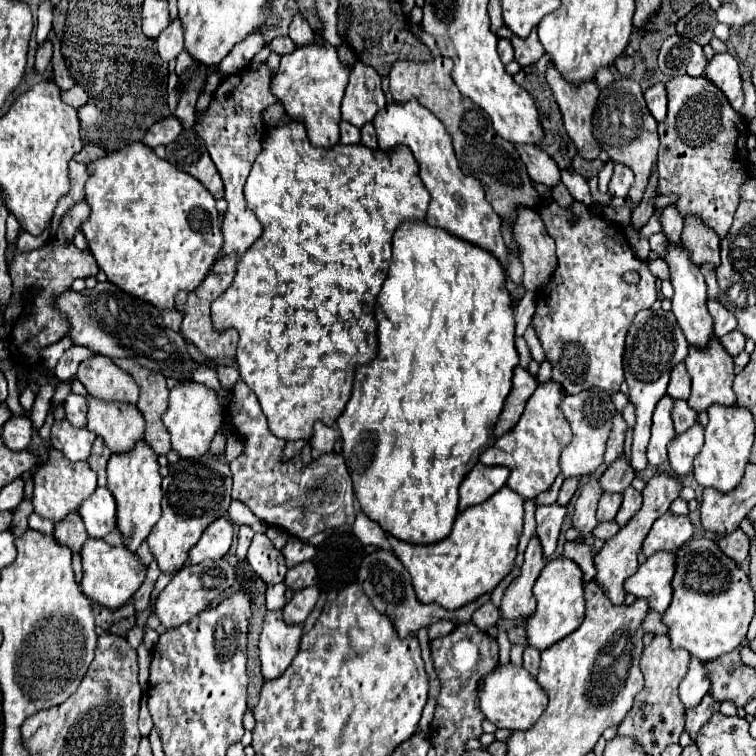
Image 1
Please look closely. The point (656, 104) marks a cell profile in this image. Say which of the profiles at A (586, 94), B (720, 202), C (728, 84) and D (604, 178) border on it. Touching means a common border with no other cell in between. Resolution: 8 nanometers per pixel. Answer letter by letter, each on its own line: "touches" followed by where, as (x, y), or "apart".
A: apart
B: touches (666, 105)
C: apart
D: apart

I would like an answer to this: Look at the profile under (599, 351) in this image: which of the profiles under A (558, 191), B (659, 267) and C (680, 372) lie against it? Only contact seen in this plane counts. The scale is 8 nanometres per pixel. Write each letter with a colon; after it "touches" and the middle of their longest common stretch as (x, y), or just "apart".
A: touches (562, 205)
B: touches (650, 271)
C: apart

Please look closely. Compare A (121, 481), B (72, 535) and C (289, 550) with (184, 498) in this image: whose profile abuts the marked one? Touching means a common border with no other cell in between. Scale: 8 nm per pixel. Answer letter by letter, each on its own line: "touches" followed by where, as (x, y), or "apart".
A: touches (160, 509)
B: apart
C: apart

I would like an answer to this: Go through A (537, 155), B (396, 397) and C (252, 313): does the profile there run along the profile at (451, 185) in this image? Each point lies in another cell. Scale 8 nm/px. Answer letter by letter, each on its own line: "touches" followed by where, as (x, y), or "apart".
A: apart
B: touches (468, 242)
C: touches (418, 172)

